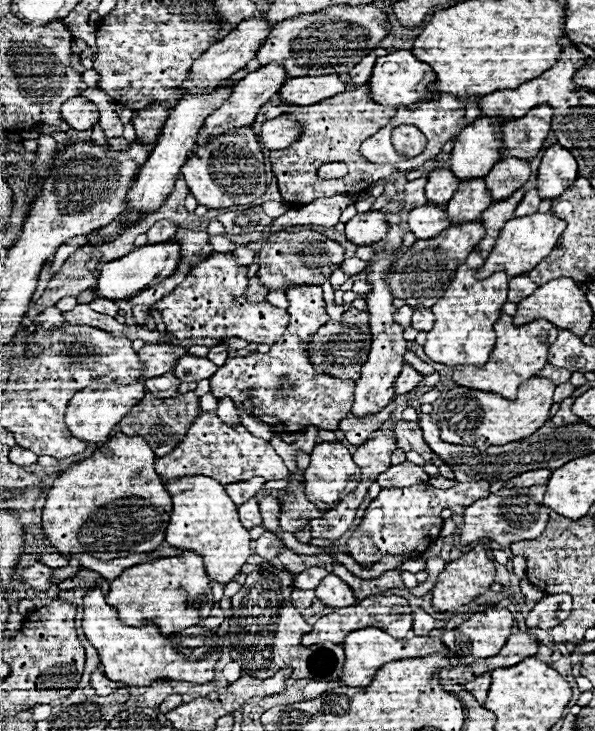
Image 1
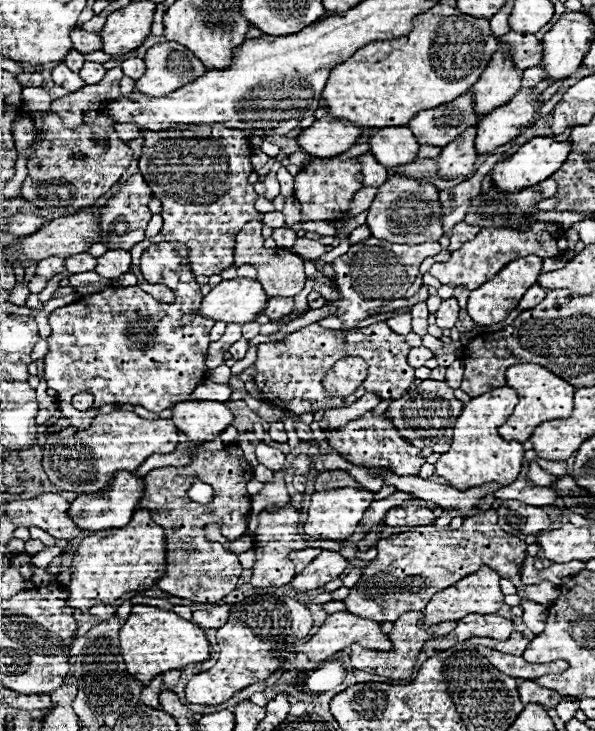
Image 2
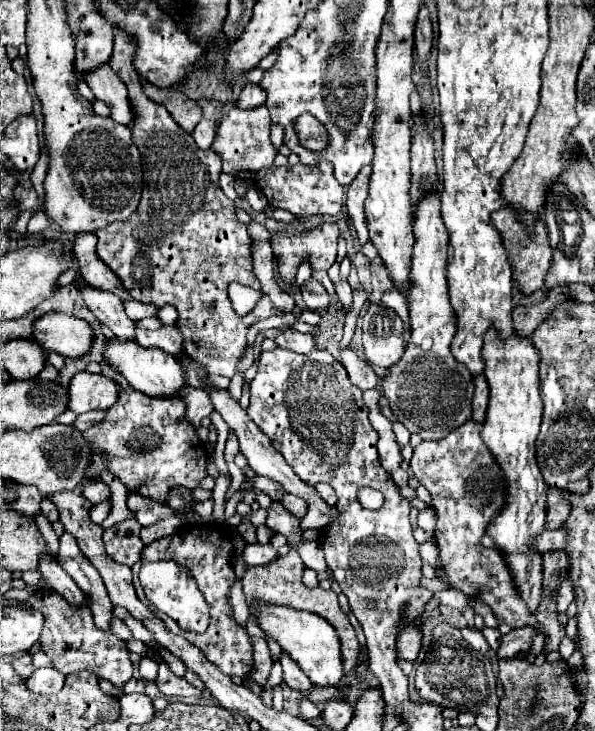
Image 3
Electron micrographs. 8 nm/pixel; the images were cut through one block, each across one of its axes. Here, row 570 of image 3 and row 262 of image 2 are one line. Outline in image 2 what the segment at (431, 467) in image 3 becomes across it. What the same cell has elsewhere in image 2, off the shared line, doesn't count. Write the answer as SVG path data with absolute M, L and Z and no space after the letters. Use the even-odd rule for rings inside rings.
M534 222L524 232L514 230L514 228L482 228L474 240L462 244L462 248L452 252L448 262L444 262L444 264L436 262L428 270L428 274L452 288L466 286L468 290L476 290L490 278L494 278L498 274L498 270L502 270L502 266L510 264L512 260L518 260L518 258L524 258L530 254L540 256L540 258L556 258L566 250L568 250L568 242L564 238L564 230L558 224Z

